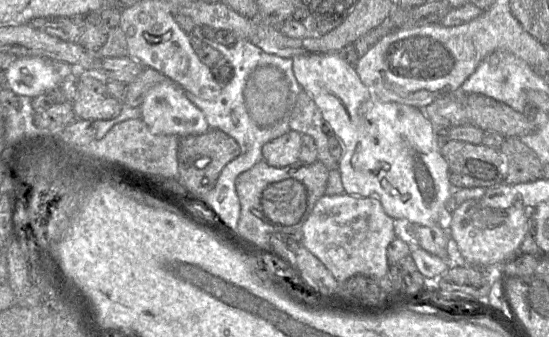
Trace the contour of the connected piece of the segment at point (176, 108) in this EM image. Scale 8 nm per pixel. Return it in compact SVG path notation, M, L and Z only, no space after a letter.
M170 79L150 88L140 109L142 121L153 134L185 137L204 134L210 129L203 112L186 97L185 91Z

